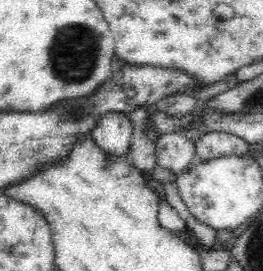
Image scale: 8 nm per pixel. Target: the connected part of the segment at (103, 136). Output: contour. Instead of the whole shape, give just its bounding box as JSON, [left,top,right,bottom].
[90,111,132,157]

